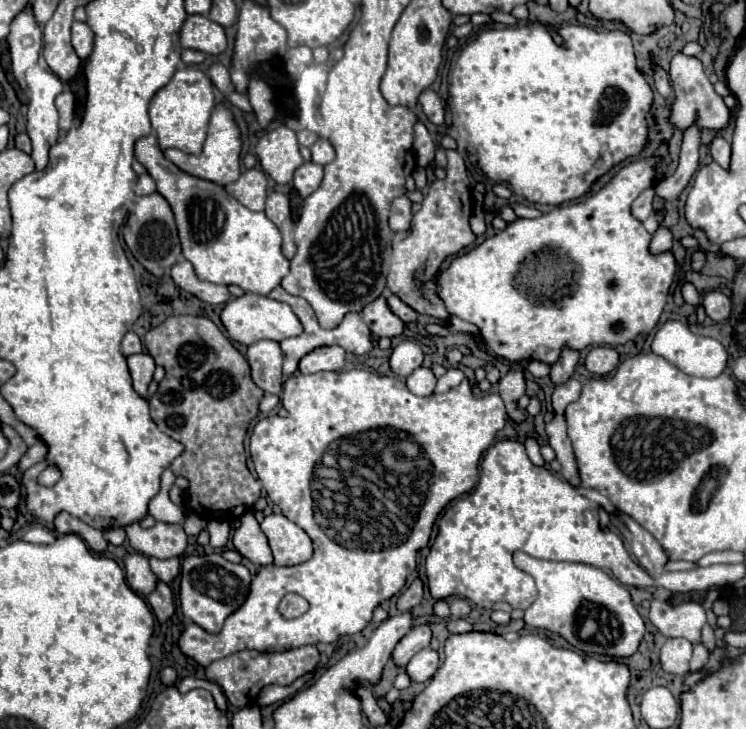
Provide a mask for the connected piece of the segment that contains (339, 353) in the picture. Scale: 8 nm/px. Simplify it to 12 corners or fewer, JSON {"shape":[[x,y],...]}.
{"shape":[[328,346],[306,354],[300,372],[342,370],[346,350]]}

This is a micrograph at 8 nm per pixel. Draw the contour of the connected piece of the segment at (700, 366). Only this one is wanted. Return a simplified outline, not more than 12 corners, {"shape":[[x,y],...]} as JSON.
{"shape":[[680,320],[654,336],[652,352],[686,374],[714,378],[726,348]]}

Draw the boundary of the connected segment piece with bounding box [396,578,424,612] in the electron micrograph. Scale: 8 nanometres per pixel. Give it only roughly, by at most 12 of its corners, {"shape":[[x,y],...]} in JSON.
{"shape":[[416,578],[398,598],[398,610],[408,612],[420,604],[424,584]]}

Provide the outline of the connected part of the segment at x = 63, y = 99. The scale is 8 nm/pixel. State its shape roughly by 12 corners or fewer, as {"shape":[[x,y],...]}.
{"shape":[[62,92],[56,98],[60,128],[70,130],[74,116],[74,94]]}

